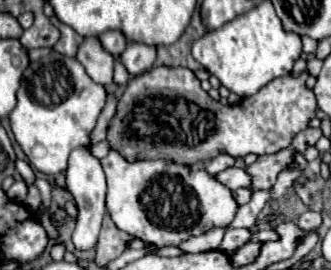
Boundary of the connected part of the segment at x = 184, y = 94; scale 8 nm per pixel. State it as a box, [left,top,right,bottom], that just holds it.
[108,67,314,165]

